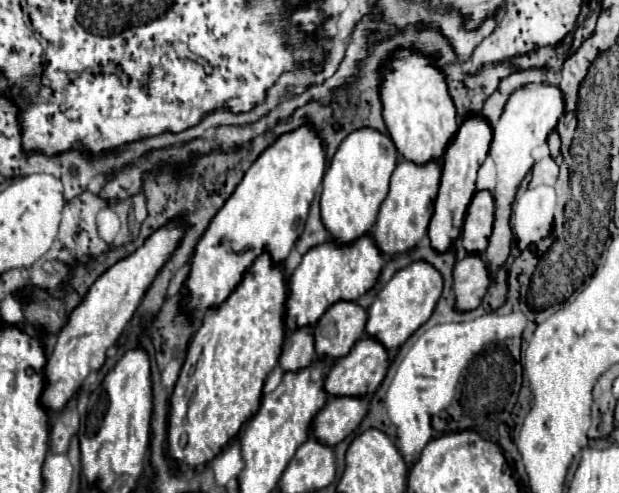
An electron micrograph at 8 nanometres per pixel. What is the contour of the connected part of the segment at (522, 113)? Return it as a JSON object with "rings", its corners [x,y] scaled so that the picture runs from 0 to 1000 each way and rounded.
{"rings":[[[885,168],[850,172],[847,181],[837,181],[824,197],[808,245],[798,254],[798,282],[792,294],[792,318],[798,323],[801,343],[805,343],[805,371],[798,383],[801,448],[798,448],[792,497],[779,517],[782,533],[792,550],[792,566],[798,566],[801,550],[817,533],[821,513],[824,513],[827,473],[824,473],[821,440],[824,440],[824,416],[827,416],[830,391],[834,391],[840,367],[847,363],[847,355],[853,351],[853,343],[863,335],[863,318],[859,318],[863,302],[882,290],[889,266],[898,262],[898,249],[901,249],[908,229],[911,229],[911,205],[908,205],[908,189],[901,176],[892,176]]]}

